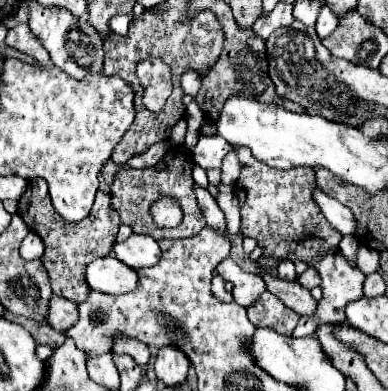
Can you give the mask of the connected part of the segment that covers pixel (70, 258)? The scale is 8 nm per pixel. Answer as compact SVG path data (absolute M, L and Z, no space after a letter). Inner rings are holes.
M32 179L28 183L26 193L18 201L18 215L24 219L24 223L28 225L30 231L36 231L36 235L42 237L42 241L46 245L46 251L40 261L44 263L44 267L52 279L54 295L66 297L74 303L82 303L82 299L88 299L90 289L84 279L84 271L86 271L88 263L92 263L92 259L102 259L102 257L110 255L114 241L116 241L118 227L120 227L120 217L110 205L108 189L106 187L98 189L98 195L96 195L96 201L92 205L88 219L70 223L54 211L50 193L48 193L48 183L44 183L44 179Z

